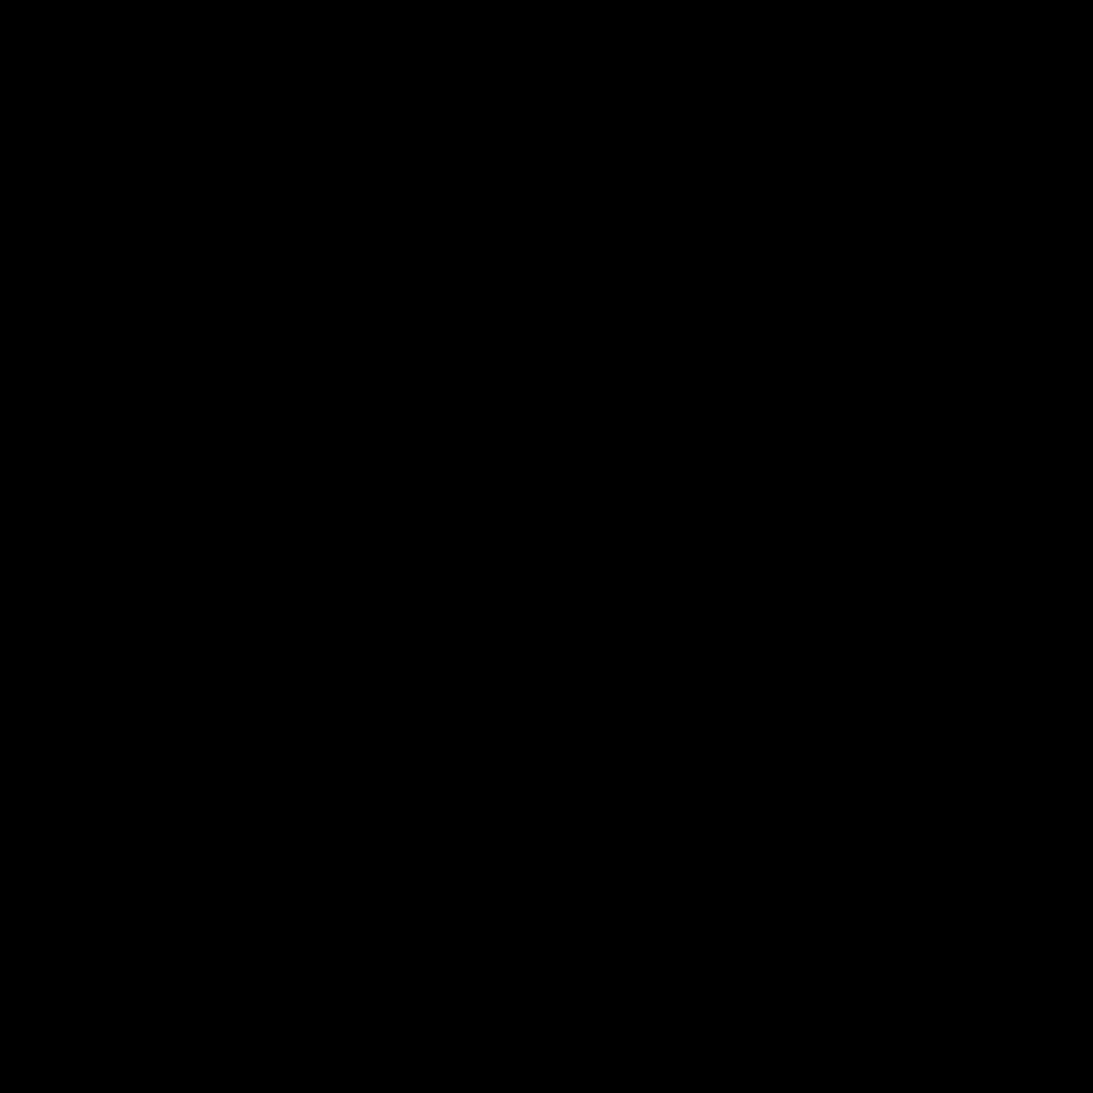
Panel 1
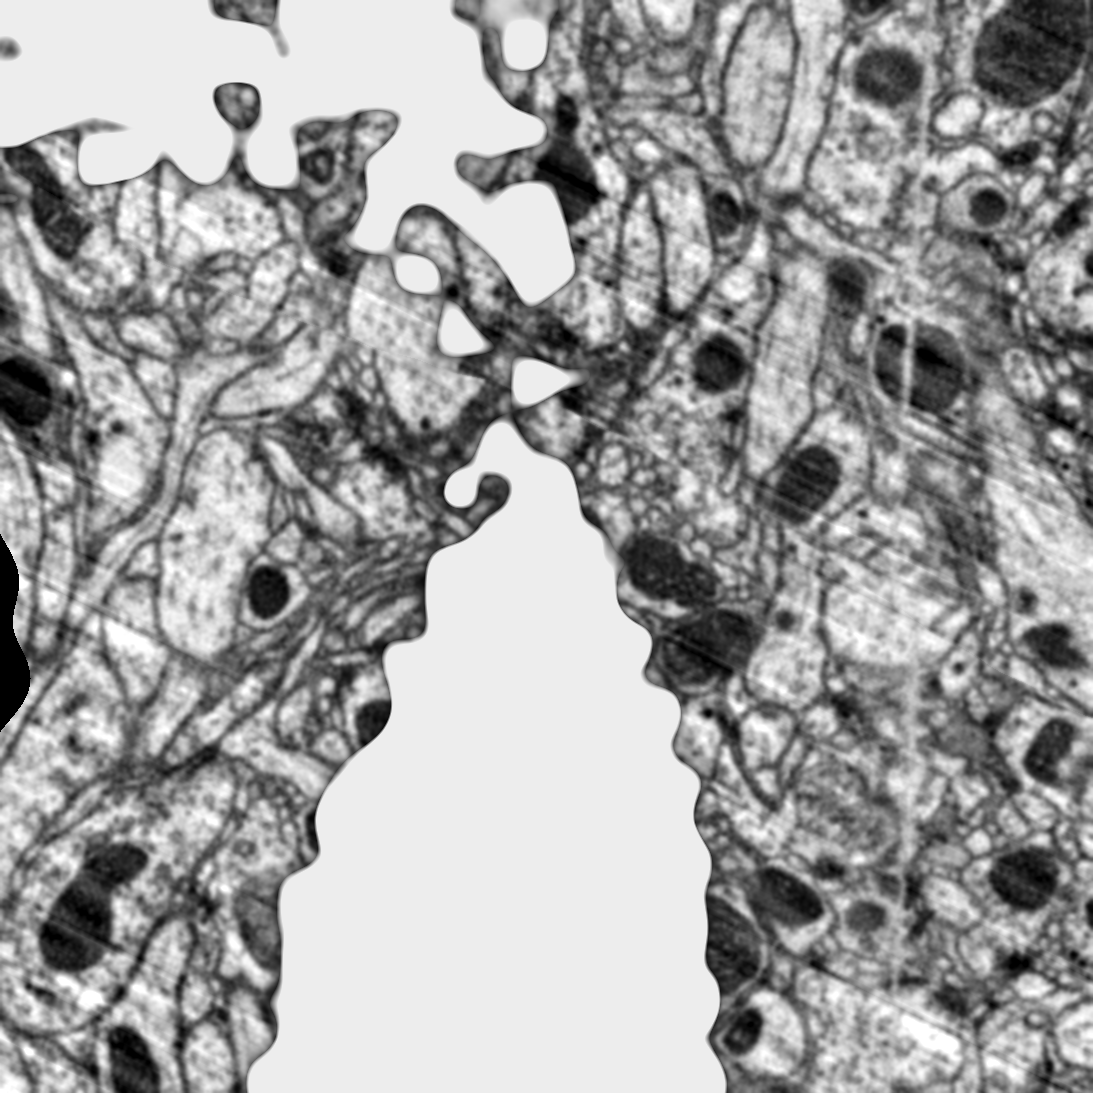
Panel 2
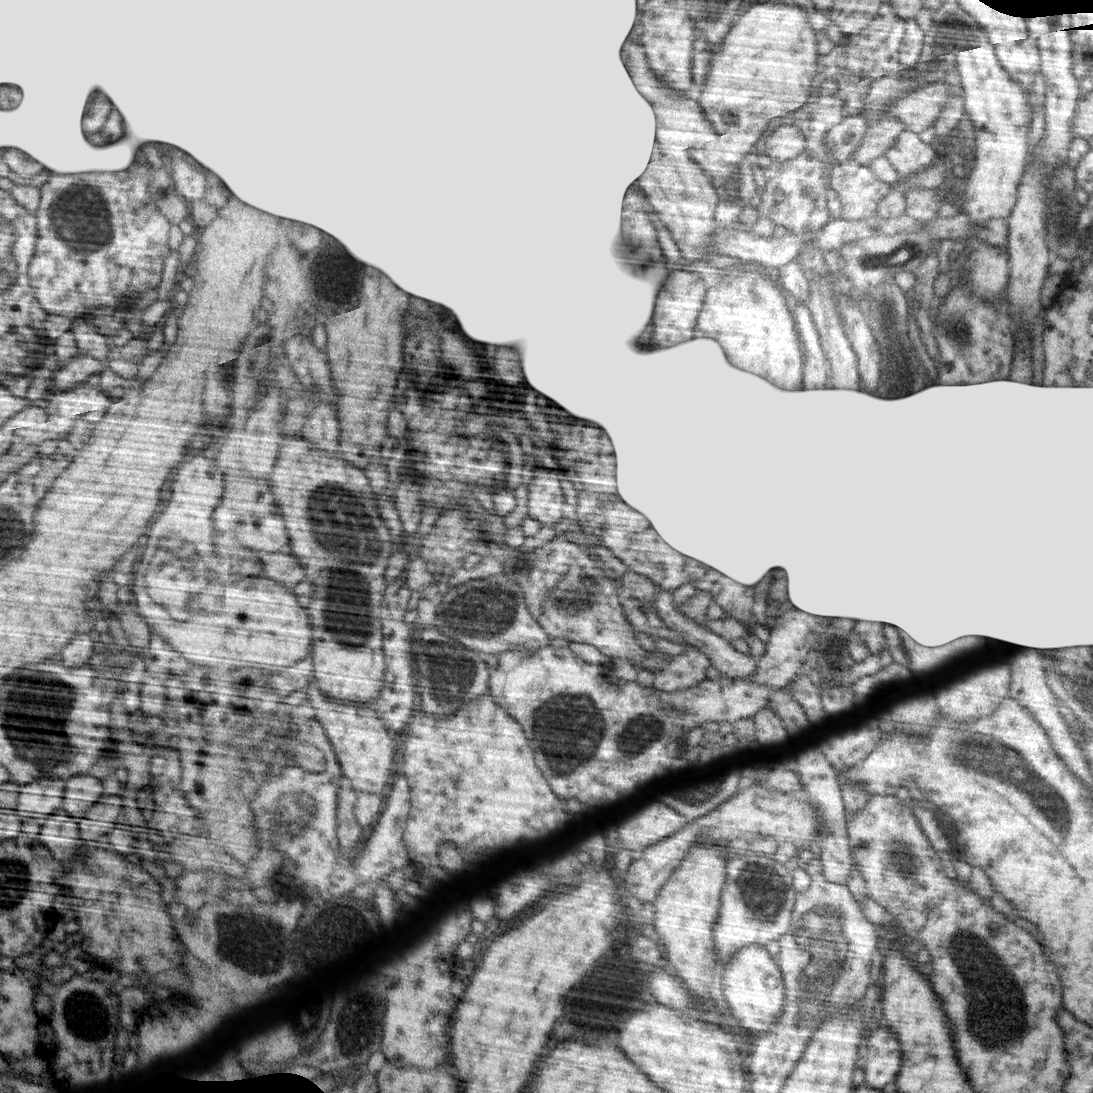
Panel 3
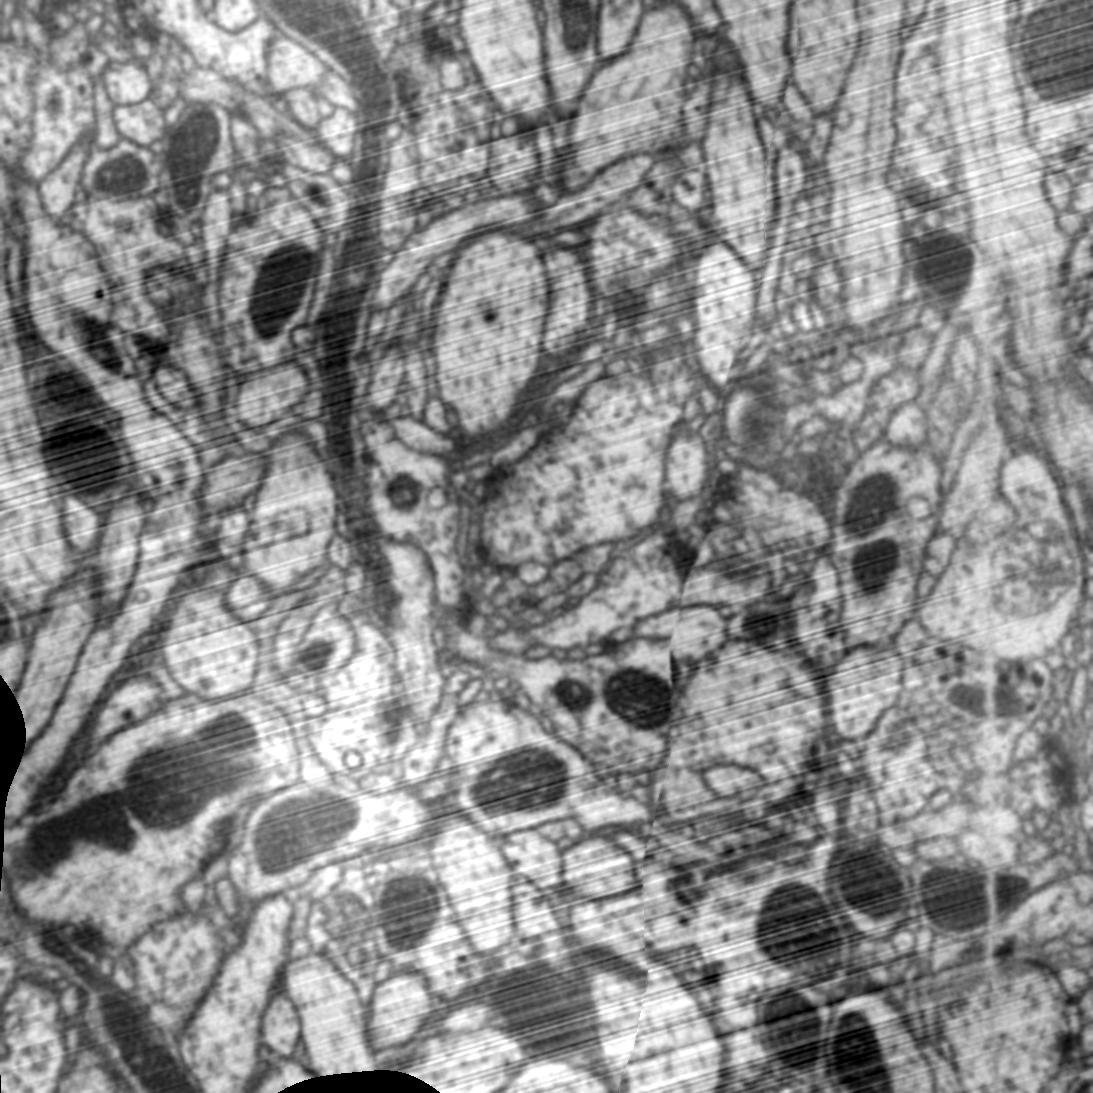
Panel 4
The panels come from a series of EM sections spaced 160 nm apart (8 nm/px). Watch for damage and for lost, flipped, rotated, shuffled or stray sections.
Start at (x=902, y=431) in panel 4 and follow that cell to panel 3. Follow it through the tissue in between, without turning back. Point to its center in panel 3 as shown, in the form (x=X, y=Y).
(x=321, y=430)

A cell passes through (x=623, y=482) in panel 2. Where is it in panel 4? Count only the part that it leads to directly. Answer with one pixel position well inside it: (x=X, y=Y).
(x=687, y=469)

